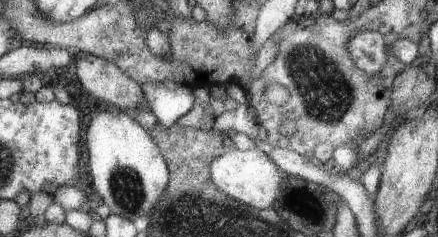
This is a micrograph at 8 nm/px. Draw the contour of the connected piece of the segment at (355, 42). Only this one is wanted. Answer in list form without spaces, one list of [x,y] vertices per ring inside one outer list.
[[[377,31],[357,32],[346,42],[346,48],[349,50],[349,56],[355,67],[367,74],[378,73],[385,64],[387,47],[385,39]]]

